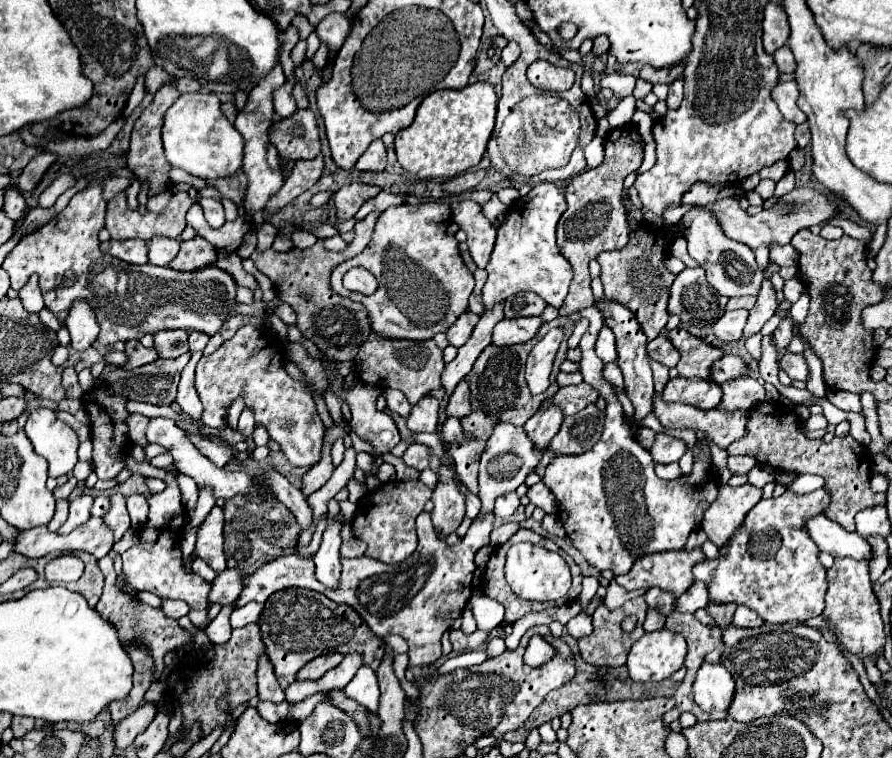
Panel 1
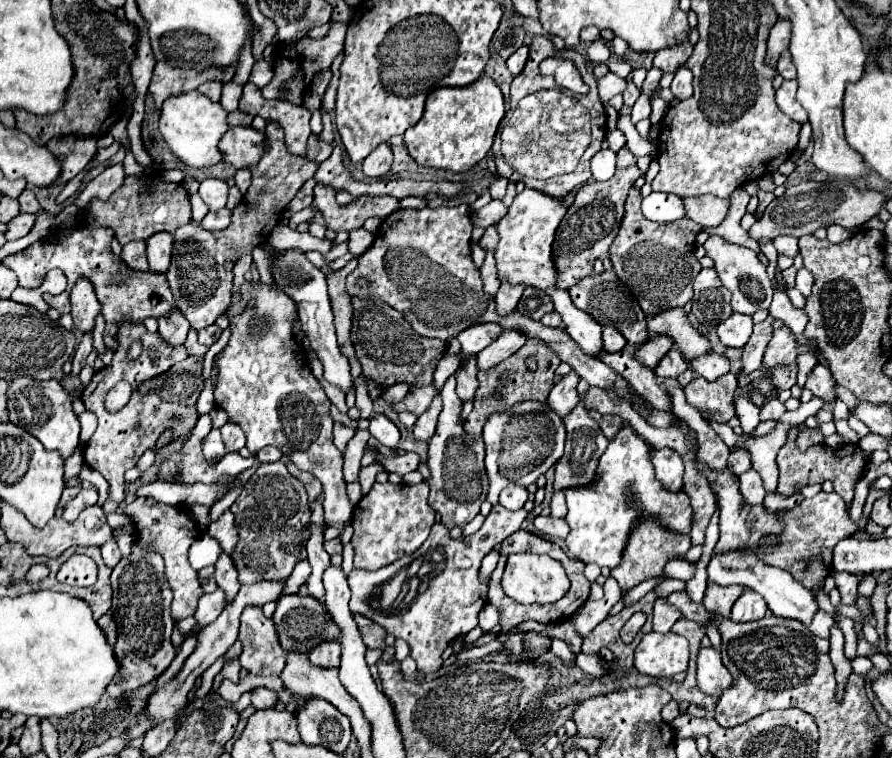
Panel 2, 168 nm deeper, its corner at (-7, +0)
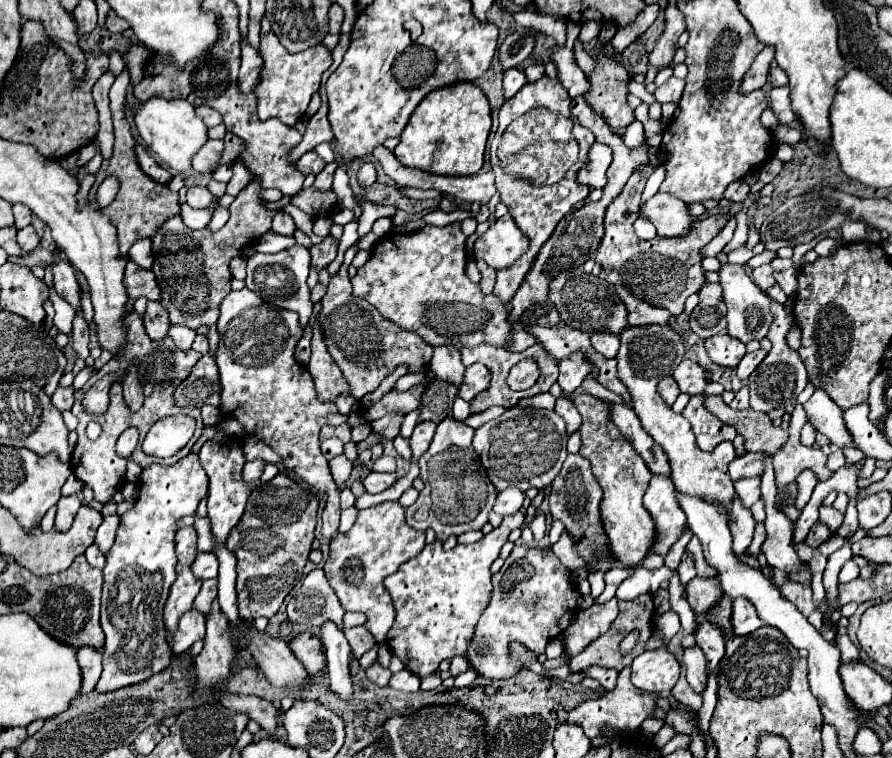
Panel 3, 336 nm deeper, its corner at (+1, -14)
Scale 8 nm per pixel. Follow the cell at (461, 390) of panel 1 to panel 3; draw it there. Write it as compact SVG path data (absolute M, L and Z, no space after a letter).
M435 347L433 359L429 363L435 377L449 381L453 385L461 385L463 381L463 363L461 363L461 351L457 347Z

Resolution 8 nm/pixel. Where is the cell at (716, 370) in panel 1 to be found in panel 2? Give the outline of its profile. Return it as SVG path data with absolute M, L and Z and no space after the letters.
M707 353L703 357L697 357L695 361L691 361L691 367L697 375L705 377L707 381L715 381L719 379L721 375L725 375L731 365L729 365L729 359L725 355L719 355L719 353Z

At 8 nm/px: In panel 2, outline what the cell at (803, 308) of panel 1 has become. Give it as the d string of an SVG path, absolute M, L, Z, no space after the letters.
M803 267L803 269L799 269L799 273L797 273L797 281L795 281L795 287L803 293L803 297L807 299L809 295L811 295L811 287L813 287L813 275Z

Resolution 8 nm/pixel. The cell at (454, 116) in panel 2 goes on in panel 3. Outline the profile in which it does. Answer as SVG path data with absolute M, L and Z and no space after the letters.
M453 83L449 87L441 87L431 91L413 111L407 127L401 133L401 143L395 147L395 157L405 167L417 167L437 175L475 175L483 165L483 153L487 145L487 137L491 131L491 115L489 115L489 101L481 87L473 83Z

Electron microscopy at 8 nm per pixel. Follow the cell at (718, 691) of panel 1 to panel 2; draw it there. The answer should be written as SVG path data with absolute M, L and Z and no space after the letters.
M699 649L697 659L697 685L701 693L707 693L711 697L719 697L723 689L729 689L733 677L727 671L727 667L721 661L719 651L715 649Z

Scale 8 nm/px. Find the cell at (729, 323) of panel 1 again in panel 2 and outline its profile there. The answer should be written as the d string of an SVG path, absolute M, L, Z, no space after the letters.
M733 313L727 321L717 327L717 335L725 347L743 347L753 329L753 319L743 313Z

